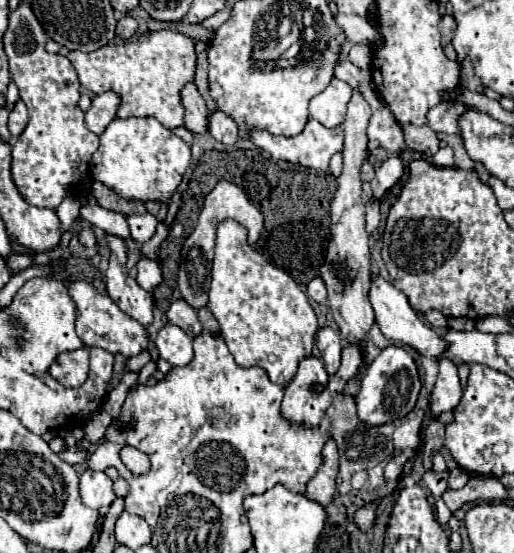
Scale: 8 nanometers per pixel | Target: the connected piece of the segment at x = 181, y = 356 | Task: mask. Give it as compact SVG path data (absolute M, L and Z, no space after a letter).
M172 323L164 325L158 331L156 347L160 351L160 357L166 359L170 365L186 365L194 357L192 339Z

